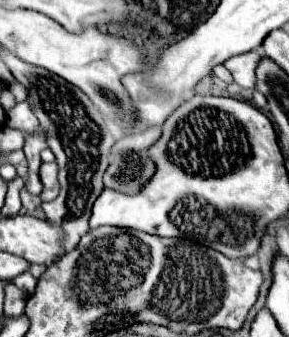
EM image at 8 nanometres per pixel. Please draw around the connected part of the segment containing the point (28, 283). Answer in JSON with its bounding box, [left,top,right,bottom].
[17,271,37,295]

